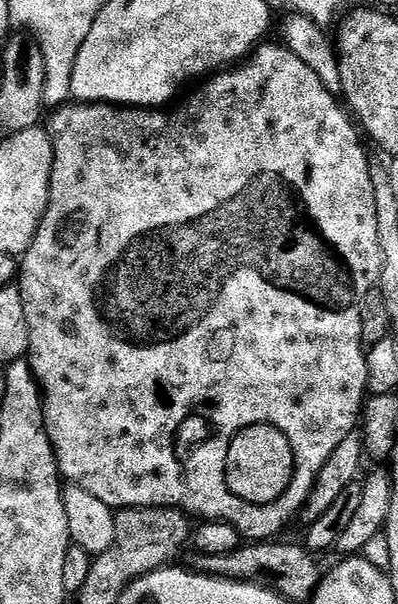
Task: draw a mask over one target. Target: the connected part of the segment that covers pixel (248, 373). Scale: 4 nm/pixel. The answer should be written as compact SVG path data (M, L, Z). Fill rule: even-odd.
M285 44L278 46L257 47L241 64L233 68L227 68L221 72L215 72L201 83L202 86L190 99L186 106L179 110L166 108L131 108L129 106L111 106L109 102L76 102L63 104L53 111L50 123L44 126L50 135L50 185L46 196L46 209L42 212L42 219L38 222L38 231L34 233L32 244L21 255L20 269L16 279L16 289L22 297L24 316L26 317L26 331L29 334L28 361L34 370L34 377L42 392L42 422L50 437L50 443L54 445L54 455L58 461L58 473L69 485L84 488L84 492L92 492L96 500L104 500L104 504L115 511L127 510L128 508L152 508L153 506L171 506L177 510L183 510L188 516L208 522L227 522L236 528L243 539L255 542L269 542L277 539L278 534L293 518L301 515L303 506L306 505L308 496L316 484L316 476L320 476L320 468L328 464L328 456L336 452L340 440L355 433L360 422L360 415L364 405L366 388L366 350L361 338L361 318L358 312L358 303L371 287L377 287L382 273L382 253L380 252L380 240L378 239L378 215L379 207L374 204L374 180L370 176L370 164L366 160L361 142L358 140L359 131L355 123L348 117L347 111L340 105L339 99L326 85L318 79L316 74L302 60L297 59ZM199 418L202 423L198 426L198 434L206 438L194 451L189 454L186 449L190 446L190 421ZM250 425L274 425L287 437L288 444L294 453L294 475L288 484L281 501L260 504L245 503L230 494L228 484L225 483L225 457L228 456L229 444L236 434Z

